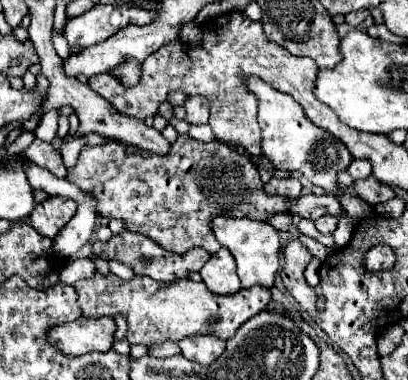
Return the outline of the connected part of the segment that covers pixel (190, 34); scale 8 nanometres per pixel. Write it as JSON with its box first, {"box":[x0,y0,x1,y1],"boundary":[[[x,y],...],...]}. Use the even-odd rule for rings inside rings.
{"box":[180,22,202,44],"boundary":[[[188,22],[188,24],[182,26],[182,30],[180,30],[180,40],[182,42],[198,44],[200,38],[202,38],[202,34],[200,34],[200,26],[196,22]]]}

